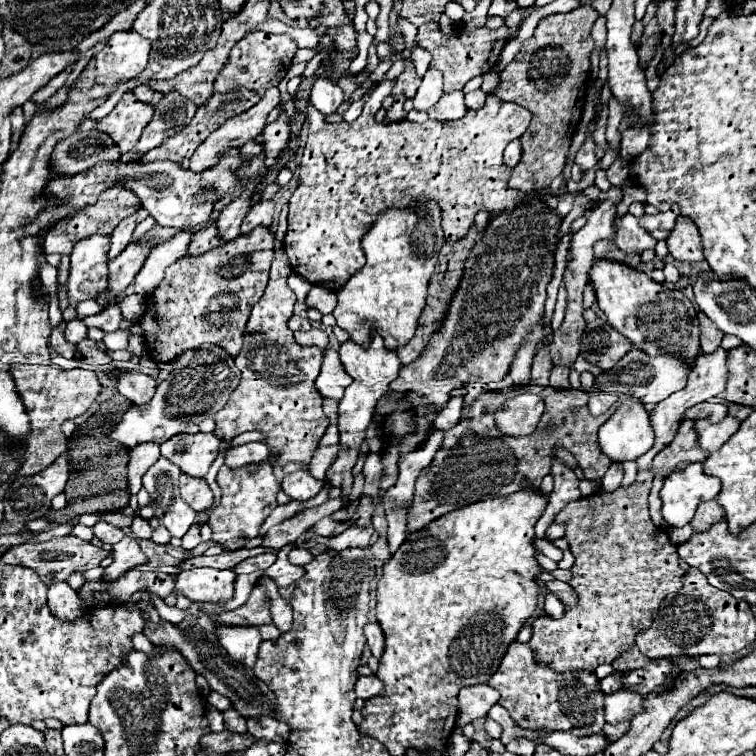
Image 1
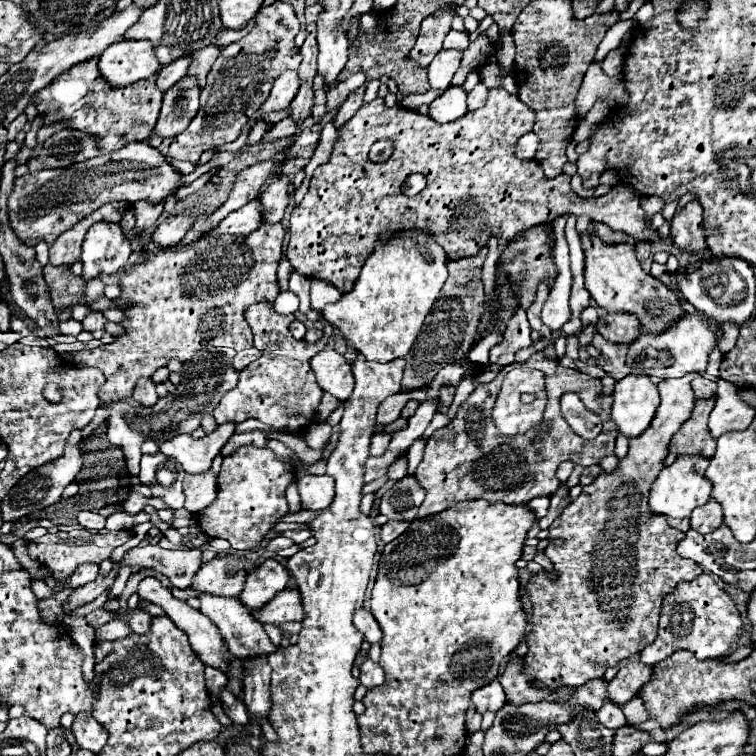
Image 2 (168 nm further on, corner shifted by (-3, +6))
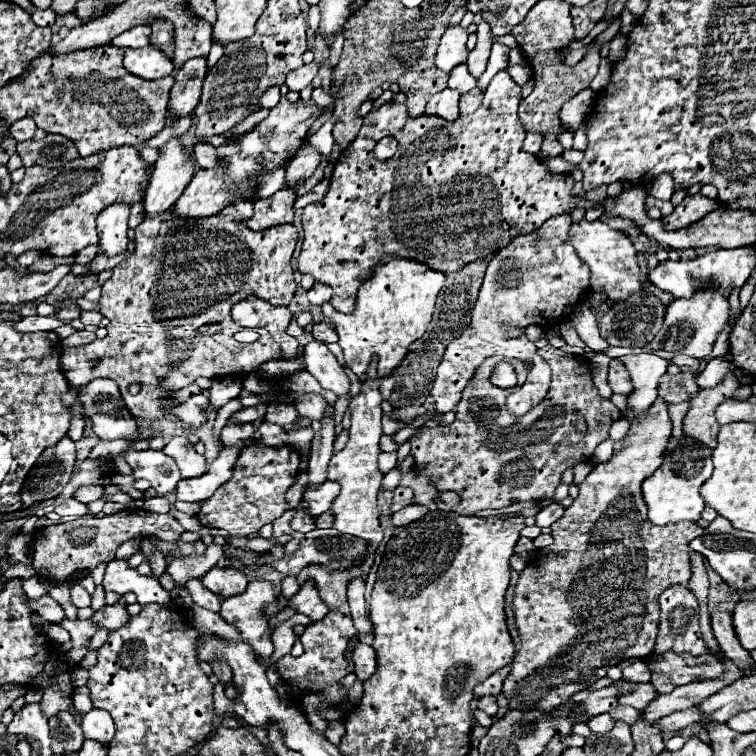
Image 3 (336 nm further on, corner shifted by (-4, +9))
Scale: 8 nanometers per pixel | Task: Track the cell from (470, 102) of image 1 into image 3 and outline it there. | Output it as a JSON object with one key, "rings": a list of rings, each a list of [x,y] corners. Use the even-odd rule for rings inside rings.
{"rings":[[[473,88],[473,90],[467,92],[467,94],[463,94],[461,100],[459,100],[459,110],[461,110],[461,114],[473,114],[473,112],[481,106],[481,100],[483,100],[483,94],[481,94],[477,88]]]}

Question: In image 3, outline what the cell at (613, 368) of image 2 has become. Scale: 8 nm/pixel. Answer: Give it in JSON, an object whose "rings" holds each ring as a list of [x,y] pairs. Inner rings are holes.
{"rings":[[[611,360],[611,364],[609,364],[609,386],[615,394],[623,394],[623,396],[631,394],[631,390],[633,390],[629,374],[619,360]]]}

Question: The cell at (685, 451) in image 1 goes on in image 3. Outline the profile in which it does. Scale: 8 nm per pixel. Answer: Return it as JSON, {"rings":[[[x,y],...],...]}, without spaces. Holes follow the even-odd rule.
{"rings":[[[725,374],[723,380],[709,390],[699,390],[697,396],[689,402],[689,412],[685,416],[683,432],[709,448],[715,448],[715,438],[719,434],[719,422],[715,418],[715,408],[731,398],[731,394],[739,388],[739,380],[735,374]]]}

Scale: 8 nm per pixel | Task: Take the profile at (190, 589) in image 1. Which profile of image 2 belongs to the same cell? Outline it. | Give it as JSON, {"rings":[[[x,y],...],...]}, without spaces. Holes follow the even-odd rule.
{"rings":[[[224,555],[214,557],[212,561],[204,563],[202,569],[194,575],[192,589],[202,595],[222,595],[222,597],[238,597],[244,589],[244,577],[246,577],[246,565],[244,559],[238,555]]]}

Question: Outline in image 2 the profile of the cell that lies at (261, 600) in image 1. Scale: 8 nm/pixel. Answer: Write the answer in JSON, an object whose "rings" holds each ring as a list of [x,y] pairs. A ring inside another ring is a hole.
{"rings":[[[282,589],[274,601],[268,601],[262,609],[250,611],[260,623],[280,625],[284,621],[302,621],[304,611],[300,603],[300,593],[296,589]]]}

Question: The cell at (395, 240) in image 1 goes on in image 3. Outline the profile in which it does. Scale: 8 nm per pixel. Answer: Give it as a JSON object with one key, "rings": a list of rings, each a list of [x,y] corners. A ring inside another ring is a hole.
{"rings":[[[395,258],[383,266],[377,266],[373,270],[373,276],[363,282],[353,314],[341,314],[331,308],[329,302],[321,306],[325,320],[331,322],[339,334],[337,342],[343,348],[345,364],[355,372],[361,382],[365,380],[365,372],[373,356],[379,358],[379,376],[389,376],[407,356],[409,346],[427,332],[437,294],[443,288],[443,280],[443,272],[431,270],[415,260]]]}

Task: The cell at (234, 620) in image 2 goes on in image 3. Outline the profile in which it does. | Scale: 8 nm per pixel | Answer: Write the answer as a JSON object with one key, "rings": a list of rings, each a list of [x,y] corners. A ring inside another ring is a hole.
{"rings":[[[191,578],[191,582],[185,582],[185,588],[189,590],[189,594],[191,594],[191,598],[193,598],[193,602],[195,602],[197,606],[203,606],[203,608],[207,608],[207,610],[219,612],[223,598],[217,596],[217,594],[213,594],[211,590],[207,590],[207,588],[201,584],[199,578]]]}

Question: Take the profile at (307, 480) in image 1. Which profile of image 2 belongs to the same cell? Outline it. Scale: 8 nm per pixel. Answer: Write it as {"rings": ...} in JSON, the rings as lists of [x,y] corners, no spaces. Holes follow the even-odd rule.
{"rings":[[[268,441],[268,447],[290,465],[290,471],[296,475],[298,493],[302,497],[304,509],[326,509],[334,499],[334,479],[330,475],[312,475],[304,465],[292,455],[292,451],[280,441]]]}

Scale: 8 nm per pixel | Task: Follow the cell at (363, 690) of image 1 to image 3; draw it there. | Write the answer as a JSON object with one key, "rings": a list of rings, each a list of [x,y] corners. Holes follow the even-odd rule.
{"rings":[[[357,644],[353,648],[353,664],[355,664],[355,676],[359,680],[367,680],[375,674],[377,660],[375,660],[375,650],[367,644]]]}

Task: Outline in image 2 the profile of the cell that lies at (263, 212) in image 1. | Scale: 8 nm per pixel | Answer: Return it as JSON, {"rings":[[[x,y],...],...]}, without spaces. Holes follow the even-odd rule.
{"rings":[[[278,177],[270,183],[266,193],[260,197],[262,203],[262,221],[264,223],[278,223],[284,215],[288,205],[288,177]]]}

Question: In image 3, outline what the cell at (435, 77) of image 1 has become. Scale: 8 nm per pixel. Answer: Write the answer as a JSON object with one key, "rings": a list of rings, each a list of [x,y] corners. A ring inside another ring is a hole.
{"rings":[[[459,24],[457,26],[449,26],[441,38],[441,44],[437,48],[437,54],[435,54],[435,66],[439,70],[445,70],[445,72],[451,72],[457,64],[465,62],[467,58],[467,38],[469,38],[469,32],[467,28],[461,28]]]}

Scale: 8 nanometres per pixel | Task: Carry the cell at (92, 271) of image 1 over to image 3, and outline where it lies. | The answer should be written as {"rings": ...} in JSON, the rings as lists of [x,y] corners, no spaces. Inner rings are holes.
{"rings":[[[113,202],[107,206],[97,218],[97,232],[99,232],[99,250],[105,256],[115,256],[127,250],[127,220],[129,220],[131,206],[125,202]]]}

